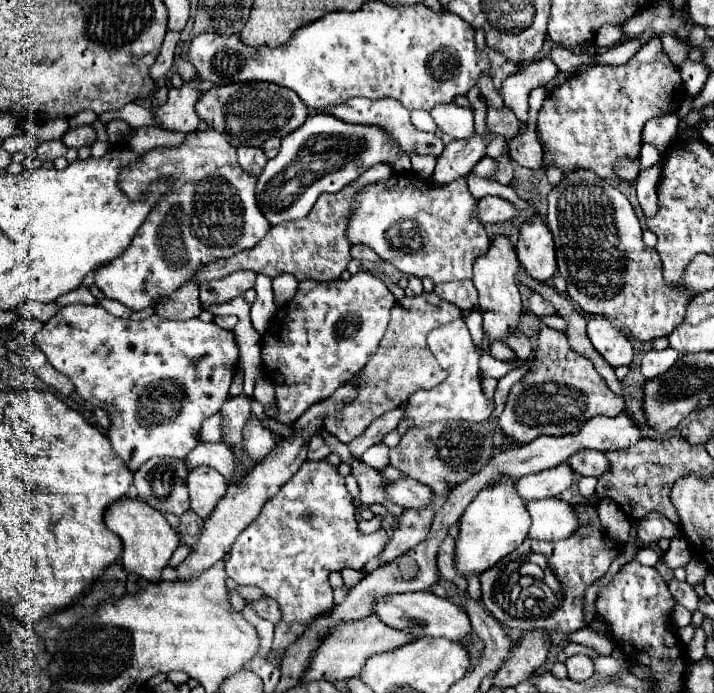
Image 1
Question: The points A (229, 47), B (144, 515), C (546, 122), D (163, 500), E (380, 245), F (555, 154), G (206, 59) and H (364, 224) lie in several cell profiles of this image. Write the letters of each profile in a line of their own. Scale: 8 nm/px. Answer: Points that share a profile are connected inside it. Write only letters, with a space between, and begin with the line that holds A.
A G
B
C F
D
E H

